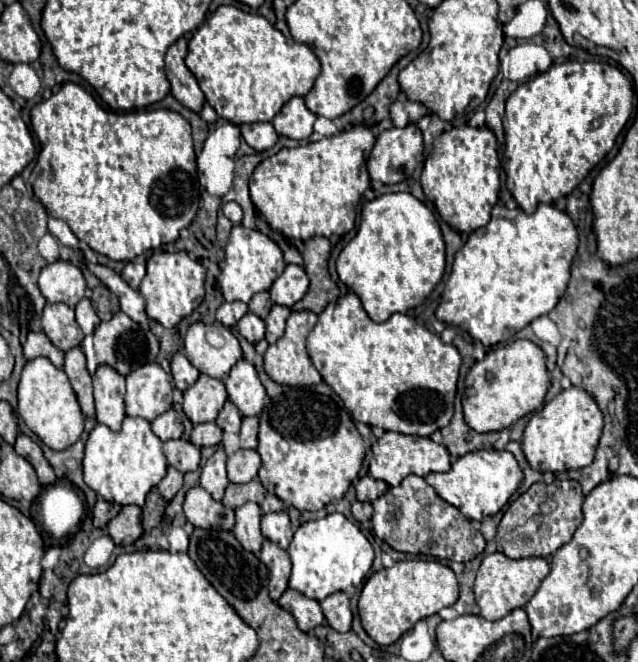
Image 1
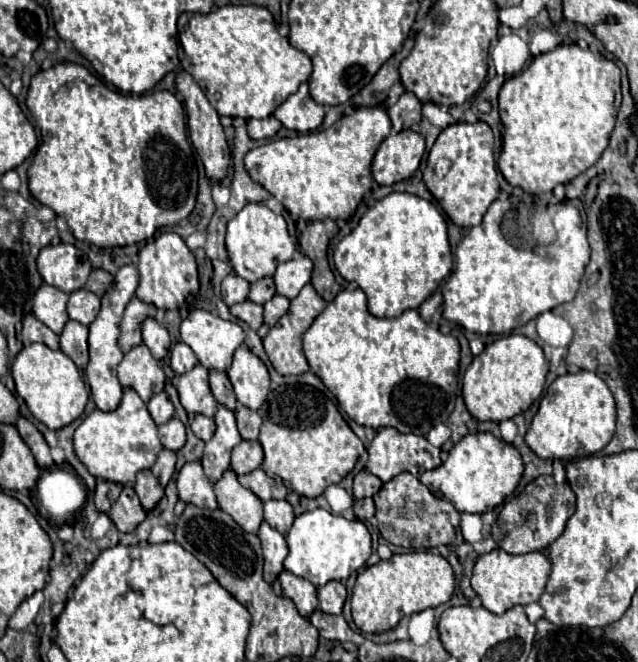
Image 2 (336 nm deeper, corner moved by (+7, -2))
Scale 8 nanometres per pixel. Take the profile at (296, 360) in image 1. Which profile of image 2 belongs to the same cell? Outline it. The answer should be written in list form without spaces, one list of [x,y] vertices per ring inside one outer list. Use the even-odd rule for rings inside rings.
[[[307,285],[303,287],[303,291],[291,299],[291,307],[289,311],[277,321],[277,325],[267,333],[267,337],[263,339],[263,345],[265,345],[265,353],[271,361],[271,365],[275,367],[275,371],[279,375],[303,375],[305,371],[309,371],[309,365],[307,365],[307,359],[303,355],[303,349],[301,349],[301,337],[303,333],[311,327],[311,323],[315,321],[315,317],[325,309],[325,301],[315,293],[313,285]]]

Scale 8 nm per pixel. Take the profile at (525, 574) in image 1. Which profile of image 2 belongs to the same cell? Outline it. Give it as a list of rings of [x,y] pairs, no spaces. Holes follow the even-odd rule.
[[[497,547],[491,553],[485,553],[477,559],[471,577],[471,587],[479,595],[487,611],[501,615],[513,605],[529,605],[537,601],[545,589],[549,573],[551,573],[551,563],[541,551],[525,555],[507,555],[503,549]]]

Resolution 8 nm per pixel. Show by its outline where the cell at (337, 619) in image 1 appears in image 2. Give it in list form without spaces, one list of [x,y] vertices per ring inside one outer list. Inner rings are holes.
[[[329,581],[327,585],[319,587],[317,593],[319,593],[319,607],[321,607],[323,613],[341,615],[343,603],[347,599],[347,591],[345,591],[345,585],[343,583]]]

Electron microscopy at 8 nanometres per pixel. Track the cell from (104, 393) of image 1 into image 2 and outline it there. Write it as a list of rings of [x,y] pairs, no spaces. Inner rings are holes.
[[[123,265],[115,273],[111,289],[101,299],[101,311],[99,311],[97,319],[89,325],[89,365],[85,369],[85,375],[87,375],[89,387],[91,387],[93,401],[95,401],[97,409],[101,409],[101,411],[115,411],[115,407],[119,407],[119,403],[121,403],[123,389],[121,389],[121,385],[117,381],[117,367],[119,367],[119,363],[123,359],[123,353],[117,347],[119,319],[121,319],[121,313],[123,313],[125,305],[135,295],[137,285],[139,285],[137,265]]]

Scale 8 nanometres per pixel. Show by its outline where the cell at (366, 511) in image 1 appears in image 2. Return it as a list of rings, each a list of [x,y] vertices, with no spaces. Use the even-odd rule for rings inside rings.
[[[369,499],[355,501],[355,507],[353,507],[353,511],[355,511],[355,517],[357,517],[357,519],[361,519],[361,521],[367,521],[367,519],[371,519],[371,517],[373,517],[373,513],[375,513],[375,509],[373,509],[373,503],[371,503]]]

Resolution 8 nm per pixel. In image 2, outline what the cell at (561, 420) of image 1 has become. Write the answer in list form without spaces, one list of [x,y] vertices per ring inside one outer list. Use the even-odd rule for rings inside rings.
[[[591,371],[557,377],[541,399],[539,411],[525,433],[527,447],[541,459],[575,461],[601,451],[615,433],[615,399],[605,381]]]

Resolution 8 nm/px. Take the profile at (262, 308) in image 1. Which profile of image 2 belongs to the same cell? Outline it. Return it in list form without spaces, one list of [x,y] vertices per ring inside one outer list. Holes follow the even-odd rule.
[[[263,277],[255,283],[251,283],[251,291],[249,291],[249,301],[263,305],[265,301],[269,301],[275,295],[275,283],[273,277]]]

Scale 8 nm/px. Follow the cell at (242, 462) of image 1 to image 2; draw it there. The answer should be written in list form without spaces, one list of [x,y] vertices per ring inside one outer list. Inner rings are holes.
[[[241,441],[231,451],[231,471],[235,471],[237,475],[245,475],[259,469],[261,461],[263,461],[263,449],[259,441]]]

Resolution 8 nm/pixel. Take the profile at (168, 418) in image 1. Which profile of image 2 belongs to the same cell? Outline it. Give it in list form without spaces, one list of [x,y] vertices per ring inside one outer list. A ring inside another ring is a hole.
[[[165,391],[153,395],[151,401],[147,403],[147,409],[149,409],[149,413],[151,413],[151,417],[153,417],[153,421],[157,425],[163,425],[163,423],[173,419],[173,405],[171,405],[171,401],[169,401]]]

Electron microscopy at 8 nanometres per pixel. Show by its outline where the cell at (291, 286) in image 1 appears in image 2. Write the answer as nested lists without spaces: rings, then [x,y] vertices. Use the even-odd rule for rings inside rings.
[[[297,255],[291,261],[279,263],[279,267],[277,267],[275,275],[273,275],[277,293],[287,297],[287,299],[297,297],[297,293],[309,283],[311,271],[313,271],[313,263],[305,255]]]

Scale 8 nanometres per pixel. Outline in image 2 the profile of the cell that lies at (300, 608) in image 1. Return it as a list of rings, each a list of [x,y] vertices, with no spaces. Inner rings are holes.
[[[283,571],[277,577],[277,581],[273,583],[273,591],[279,597],[289,597],[295,603],[299,615],[303,617],[309,617],[319,607],[317,587],[311,585],[307,579],[301,579],[289,571]]]

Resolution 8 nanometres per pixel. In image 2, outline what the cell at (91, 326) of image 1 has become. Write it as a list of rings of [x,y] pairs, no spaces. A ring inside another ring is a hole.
[[[79,289],[75,293],[69,295],[69,303],[67,303],[67,313],[73,321],[83,323],[83,325],[91,325],[99,313],[99,297],[87,289]]]

